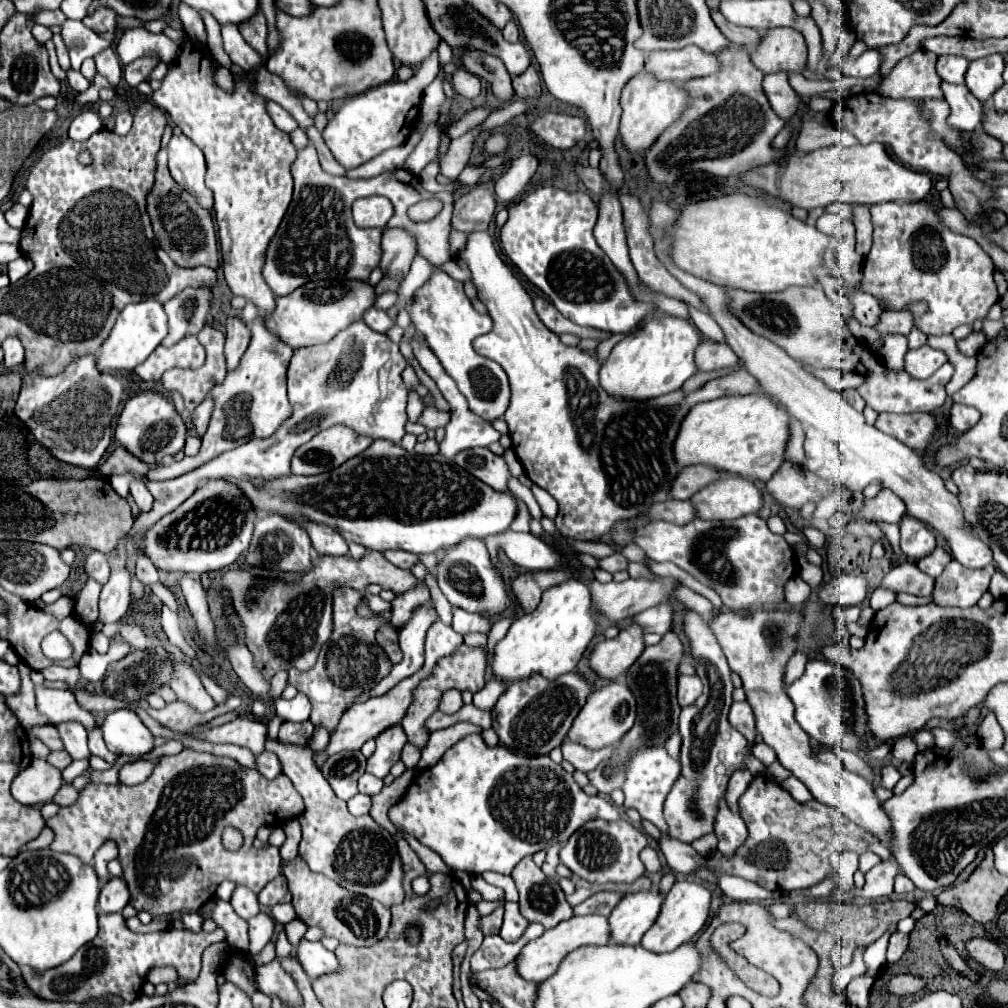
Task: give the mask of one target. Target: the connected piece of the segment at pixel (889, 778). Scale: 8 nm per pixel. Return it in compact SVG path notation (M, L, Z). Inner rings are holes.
M886 766L886 768L882 768L882 770L880 770L880 786L888 788L888 790L892 790L892 788L894 788L900 778L901 775L898 772L897 768L894 768L894 766L889 768L888 766Z

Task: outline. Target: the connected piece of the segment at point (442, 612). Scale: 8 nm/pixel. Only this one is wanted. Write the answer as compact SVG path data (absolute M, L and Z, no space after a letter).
M429 571L426 572L426 583L432 596L438 618L445 624L451 625L453 617L453 606L448 602L438 587L436 579Z

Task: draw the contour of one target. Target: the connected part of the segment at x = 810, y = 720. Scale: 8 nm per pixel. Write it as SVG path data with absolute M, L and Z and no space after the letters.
M810 660L806 672L788 686L788 696L796 706L796 722L814 740L856 752L868 738L860 682L848 668L826 660Z

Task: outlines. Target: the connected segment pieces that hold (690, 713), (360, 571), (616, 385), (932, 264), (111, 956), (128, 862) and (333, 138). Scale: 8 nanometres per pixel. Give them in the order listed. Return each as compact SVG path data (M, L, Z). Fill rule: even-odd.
M694 610L682 612L682 630L690 640L690 656L694 660L696 676L702 680L704 690L700 698L692 704L682 708L680 714L680 734L682 734L682 752L680 764L682 774L676 780L672 792L664 802L664 816L670 826L670 834L676 840L690 844L692 840L710 834L716 818L718 800L726 794L728 778L734 770L746 768L752 776L766 774L766 766L754 758L752 750L748 748L748 740L730 726L728 710L732 706L732 680L726 656L708 626L706 618Z
M370 552L366 554L362 560L354 560L354 558L318 558L316 556L316 564L314 568L310 568L300 582L294 584L280 584L280 582L266 582L266 580L256 580L250 576L250 570L228 570L222 584L226 586L226 590L230 592L232 600L234 600L234 608L238 612L238 616L242 618L244 630L246 630L246 646L254 656L254 666L262 672L262 676L266 680L270 680L276 672L280 670L310 670L316 664L318 652L322 648L322 644L330 638L332 634L332 592L334 588L340 586L360 586L360 592L366 590L368 584L380 584L384 590L392 590L394 594L402 594L406 590L412 590L418 586L418 578L410 572L410 570L402 570L392 566L382 554Z
M658 316L650 318L634 334L620 340L600 368L600 386L612 398L648 400L678 390L696 374L694 350L700 344L698 330L684 318Z
M884 202L870 208L874 244L864 258L862 288L864 292L884 300L890 310L906 310L906 304L914 300L926 300L928 312L920 318L914 318L914 326L918 326L928 336L942 336L952 334L952 330L962 324L984 320L988 316L988 310L998 302L998 292L992 258L972 238L948 230L934 214L934 208L936 206L930 202Z
M100 914L98 916L98 934L92 942L84 944L70 960L64 964L50 968L46 972L36 972L28 966L22 966L24 980L32 988L32 992L40 994L40 998L48 1000L74 1000L86 1002L90 998L102 996L122 996L122 1000L132 1002L138 996L138 988L142 988L146 980L146 972L158 966L172 966L178 972L180 982L192 982L200 974L200 958L206 946L212 942L224 940L226 934L222 928L214 932L190 932L190 930L160 930L150 934L132 932L122 914Z
M182 750L176 756L164 756L154 768L152 776L136 786L124 784L88 784L76 804L60 808L60 812L46 820L46 826L54 832L50 848L54 852L70 852L90 864L92 854L106 840L118 844L118 862L124 870L124 880L130 888L130 904L136 912L150 912L152 916L170 916L174 912L196 912L202 904L216 894L222 880L232 880L236 884L248 886L252 892L260 892L270 880L282 872L282 858L278 848L258 850L254 848L256 830L260 826L282 826L288 820L304 812L302 797L294 788L290 778L280 774L274 780L262 780L262 774L254 768L244 768L232 758L214 756L208 752ZM224 826L236 826L244 834L244 844L236 852L222 848L220 834ZM184 860L184 868L174 868L174 862Z
M432 50L430 58L426 58L416 70L416 74L408 82L386 82L382 86L370 88L358 96L348 98L342 108L334 114L334 118L328 122L324 128L322 136L334 158L344 166L344 168L356 168L362 166L364 162L372 160L380 152L400 146L406 142L408 134L416 126L418 110L420 110L420 100L422 100L422 90L438 76L438 50Z

